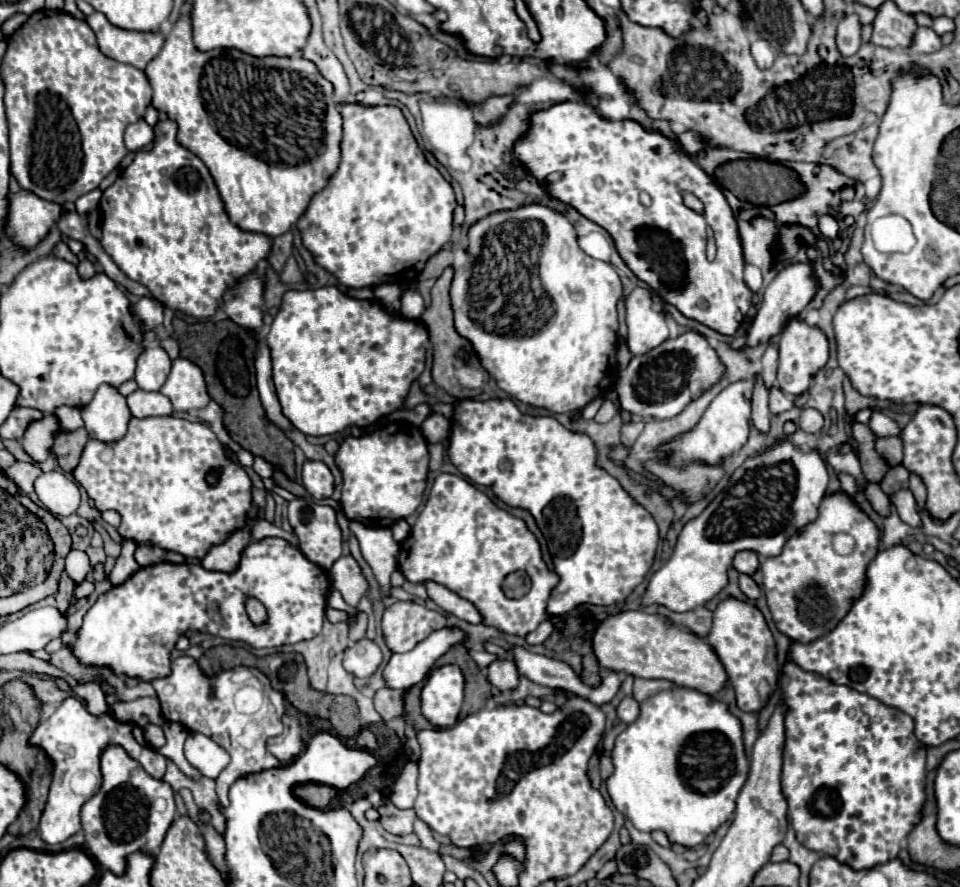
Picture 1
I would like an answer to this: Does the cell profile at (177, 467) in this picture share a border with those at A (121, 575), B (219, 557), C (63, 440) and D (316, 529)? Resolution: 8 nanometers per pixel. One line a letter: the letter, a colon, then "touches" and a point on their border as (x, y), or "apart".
A: touches (132, 539)
B: touches (225, 541)
C: touches (80, 456)
D: apart

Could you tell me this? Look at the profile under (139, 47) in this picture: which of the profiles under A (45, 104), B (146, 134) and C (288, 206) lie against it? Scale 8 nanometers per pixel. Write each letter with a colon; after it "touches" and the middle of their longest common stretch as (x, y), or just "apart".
A: touches (106, 54)
B: apart
C: touches (159, 52)

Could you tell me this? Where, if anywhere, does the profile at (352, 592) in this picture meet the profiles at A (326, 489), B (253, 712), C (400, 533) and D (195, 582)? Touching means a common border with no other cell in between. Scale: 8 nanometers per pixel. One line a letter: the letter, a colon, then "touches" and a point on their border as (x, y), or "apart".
A: apart
B: apart
C: apart
D: touches (329, 578)

